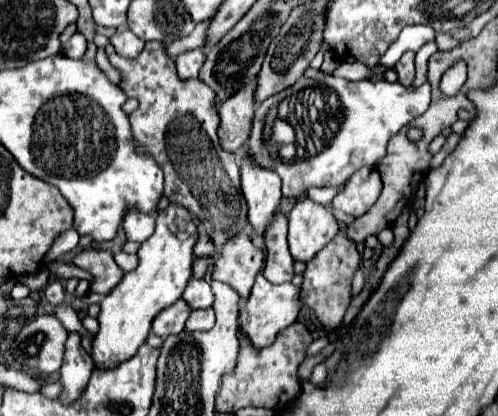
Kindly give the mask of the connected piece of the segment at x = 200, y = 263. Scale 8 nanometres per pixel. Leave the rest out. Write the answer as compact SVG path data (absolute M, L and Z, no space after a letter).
M213 257L195 259L195 263L193 263L193 277L195 277L195 279L203 279L203 277L205 277L205 273L207 273L207 269L209 269L213 263L215 263L215 259L213 259Z

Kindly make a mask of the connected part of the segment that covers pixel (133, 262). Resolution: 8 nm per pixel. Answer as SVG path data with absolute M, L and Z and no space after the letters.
M125 251L115 255L115 263L123 269L123 271L133 271L137 267L137 255L129 255Z

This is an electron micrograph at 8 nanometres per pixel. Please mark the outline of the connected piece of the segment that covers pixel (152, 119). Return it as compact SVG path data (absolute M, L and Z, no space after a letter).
M147 41L141 55L135 59L117 55L111 45L107 45L105 51L111 65L121 73L119 87L123 93L139 101L137 111L129 115L131 129L135 141L141 143L161 165L165 173L165 197L195 213L215 247L225 245L225 241L245 229L249 221L235 155L225 153L217 137L219 115L213 89L199 79L181 81L173 59L165 55L159 41Z

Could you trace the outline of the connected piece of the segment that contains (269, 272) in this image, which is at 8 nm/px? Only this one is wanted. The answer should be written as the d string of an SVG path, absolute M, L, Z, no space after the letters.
M275 213L273 221L269 223L269 229L263 233L267 259L263 275L271 283L285 283L293 279L293 257L287 249L287 215Z

